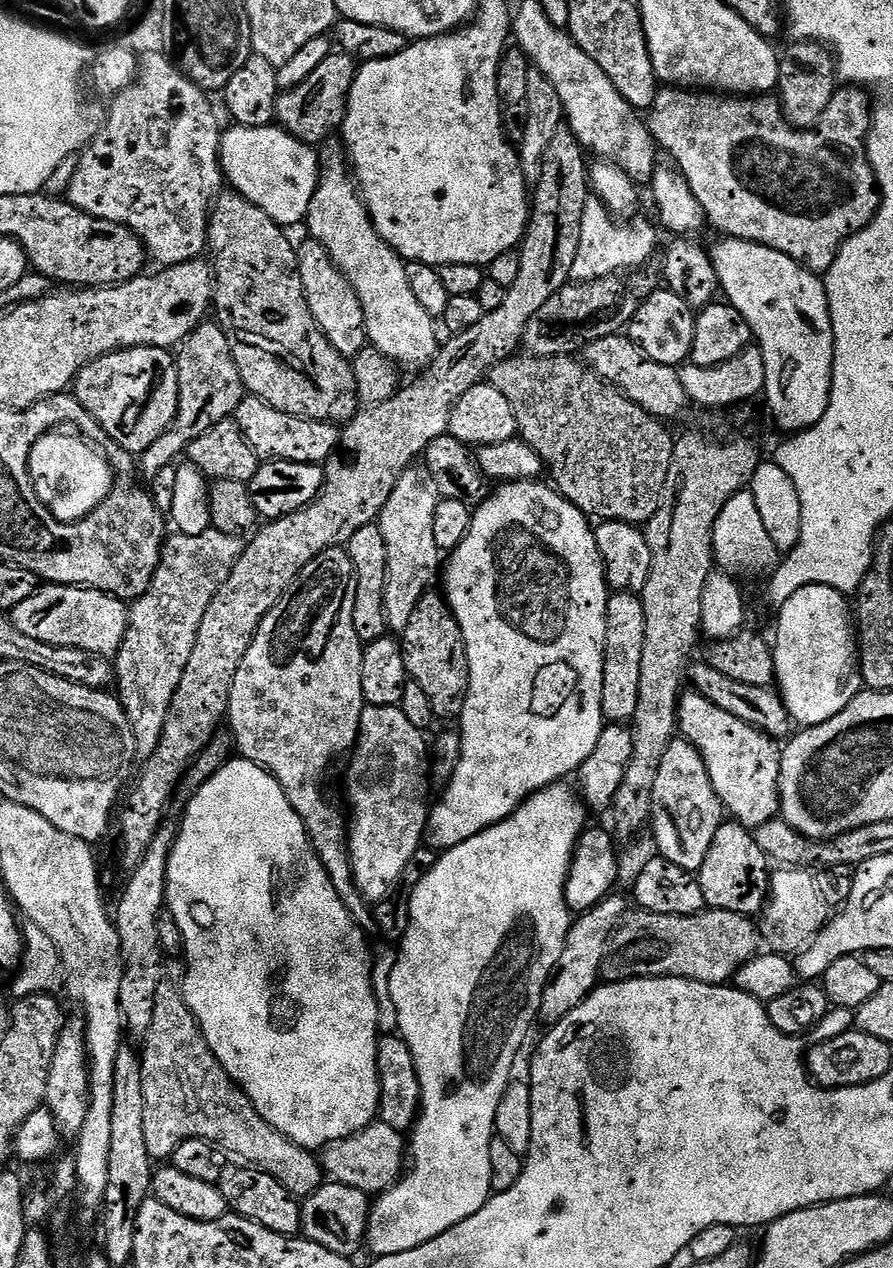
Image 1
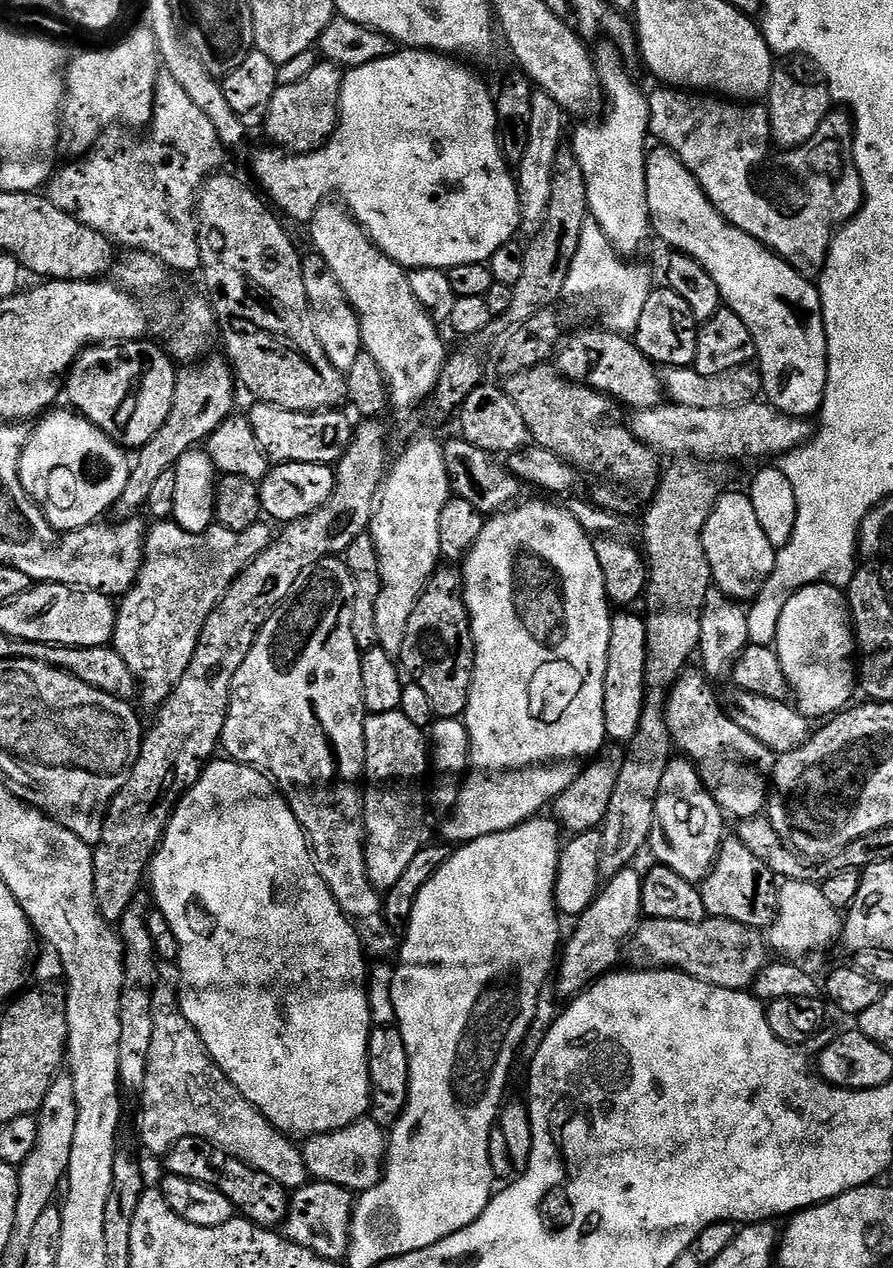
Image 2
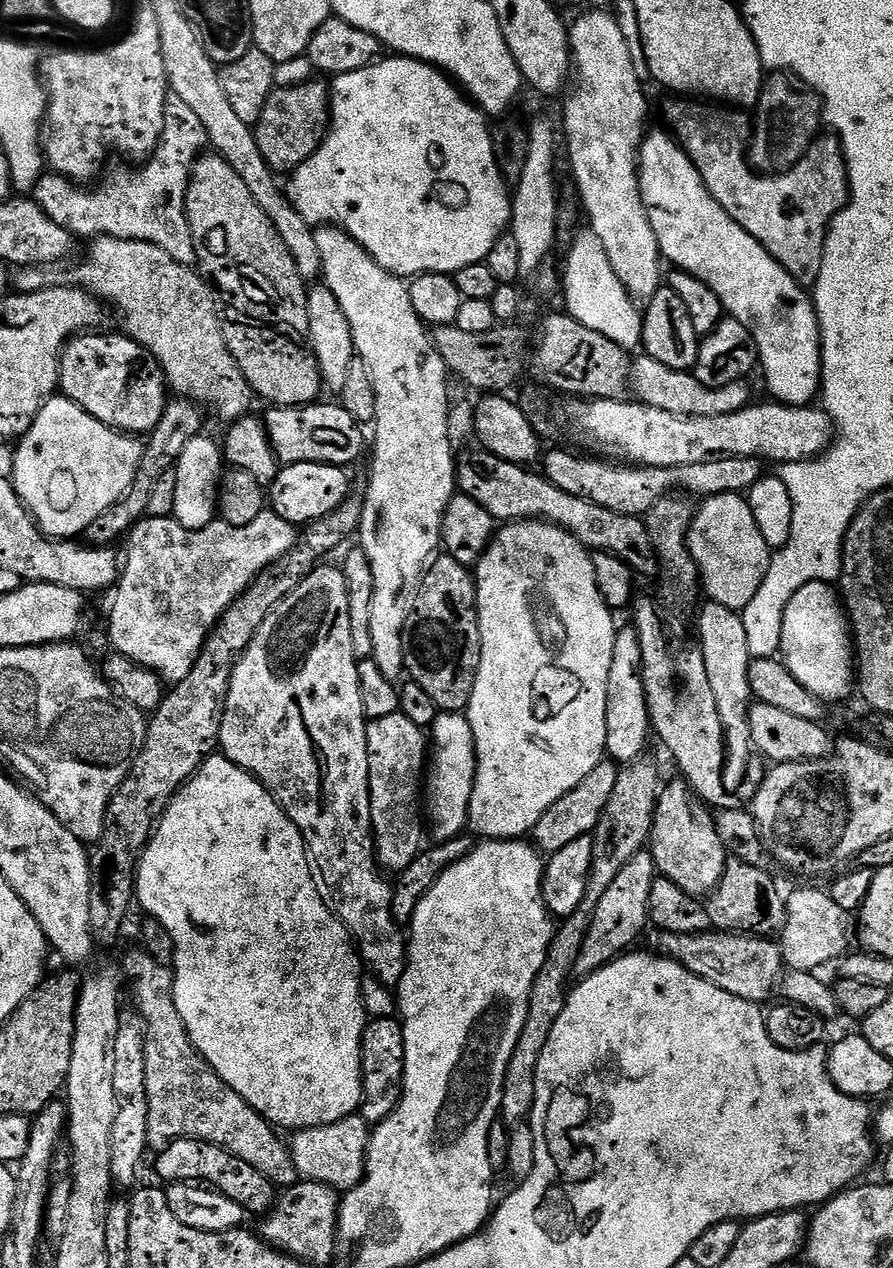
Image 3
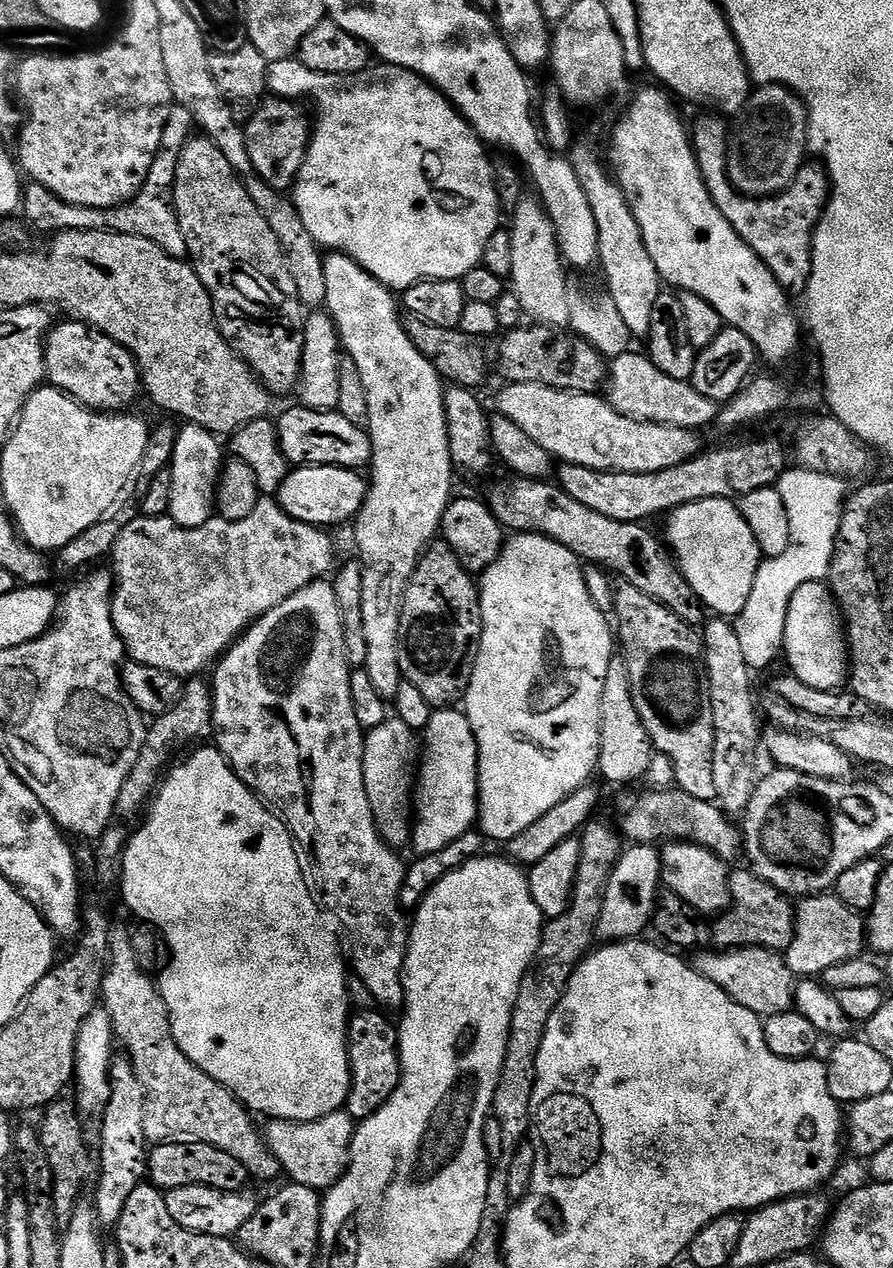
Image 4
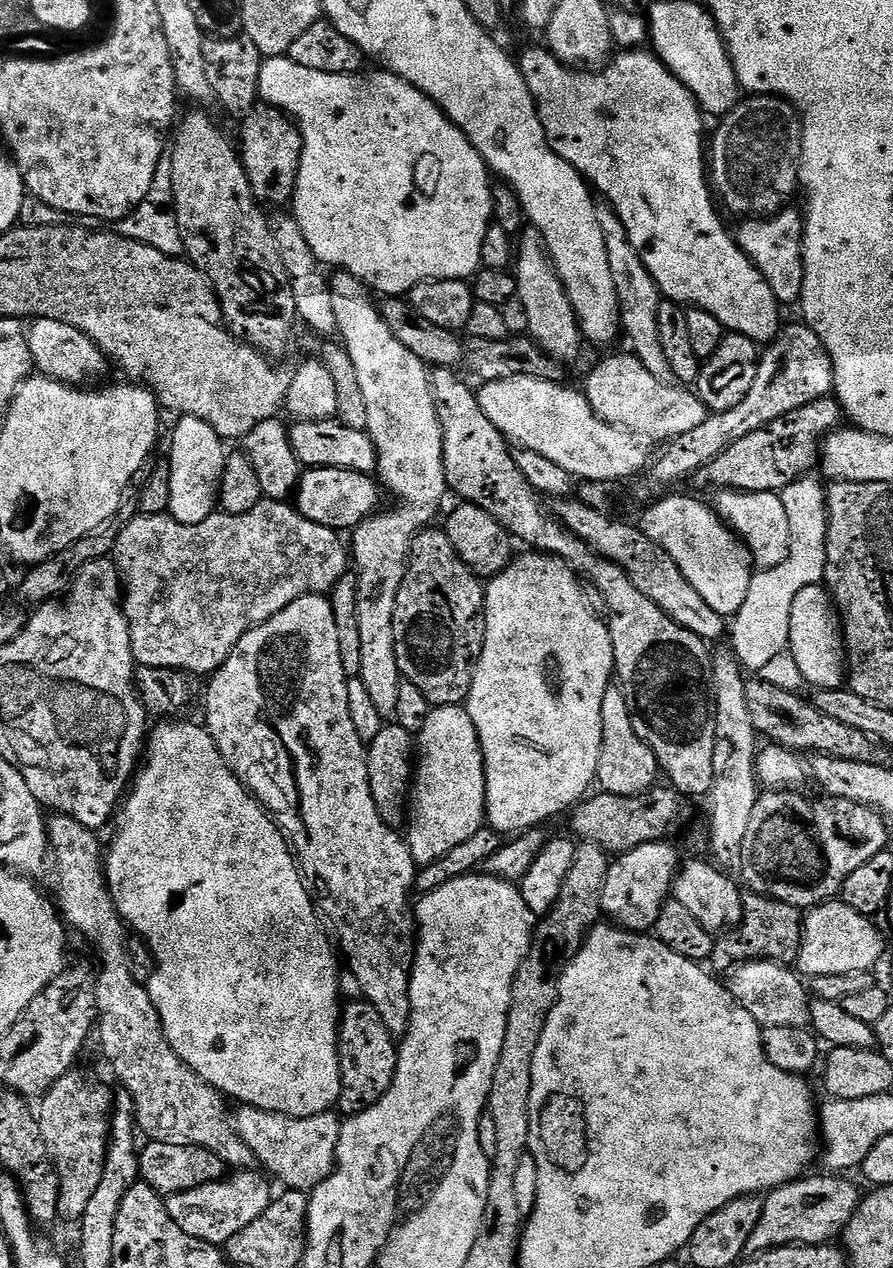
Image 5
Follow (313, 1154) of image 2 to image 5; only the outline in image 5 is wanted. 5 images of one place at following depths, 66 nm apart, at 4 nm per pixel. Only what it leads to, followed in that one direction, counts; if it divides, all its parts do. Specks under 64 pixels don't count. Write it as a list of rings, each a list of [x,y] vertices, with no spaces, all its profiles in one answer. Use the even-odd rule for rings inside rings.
[[[240,1106],[237,1109],[234,1112],[237,1134],[250,1150],[254,1150],[259,1167],[269,1177],[277,1181],[280,1179],[285,1189],[311,1193],[336,1167],[342,1120],[335,1111],[323,1112],[310,1118],[298,1118],[267,1112],[261,1108]]]

